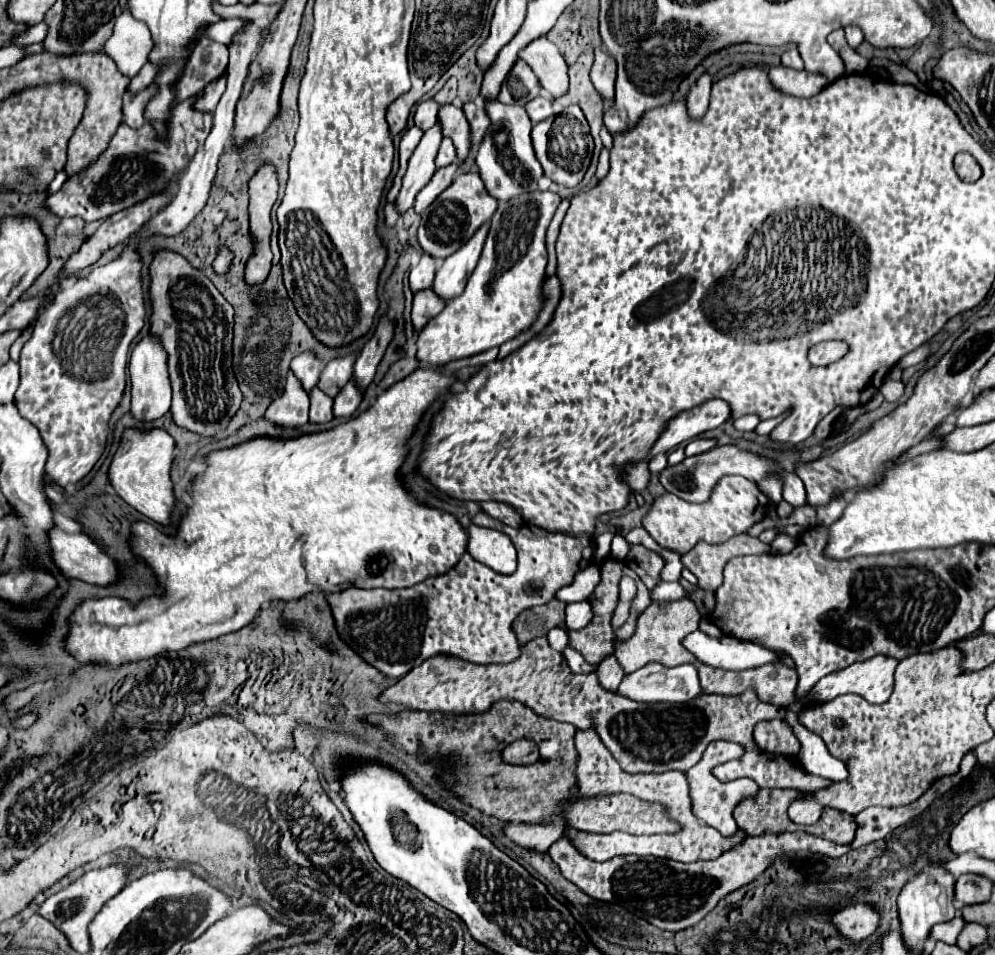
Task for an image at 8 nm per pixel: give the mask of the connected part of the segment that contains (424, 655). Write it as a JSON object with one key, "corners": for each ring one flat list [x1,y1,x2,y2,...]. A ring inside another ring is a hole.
{"corners":[[478,512,472,522,510,536,518,552,518,568,514,574,496,574,470,554,464,554,460,564,450,572,426,578,410,588,348,588,346,592,326,596,342,640,392,680,408,674,414,666,436,654,456,656,474,664,508,664,516,660,520,656,520,644,512,630,516,616,532,606,548,604,594,558,588,536,576,538,530,524,510,528,486,512],[584,558,588,558,588,564,580,564]]}

